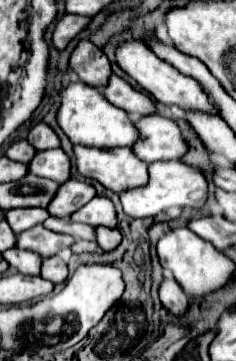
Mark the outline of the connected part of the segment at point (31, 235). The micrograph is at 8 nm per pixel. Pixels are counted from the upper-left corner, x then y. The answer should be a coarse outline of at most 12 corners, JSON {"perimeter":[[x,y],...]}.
{"perimeter":[[43,225],[17,235],[19,249],[51,257],[71,247],[71,235],[53,233]]}

